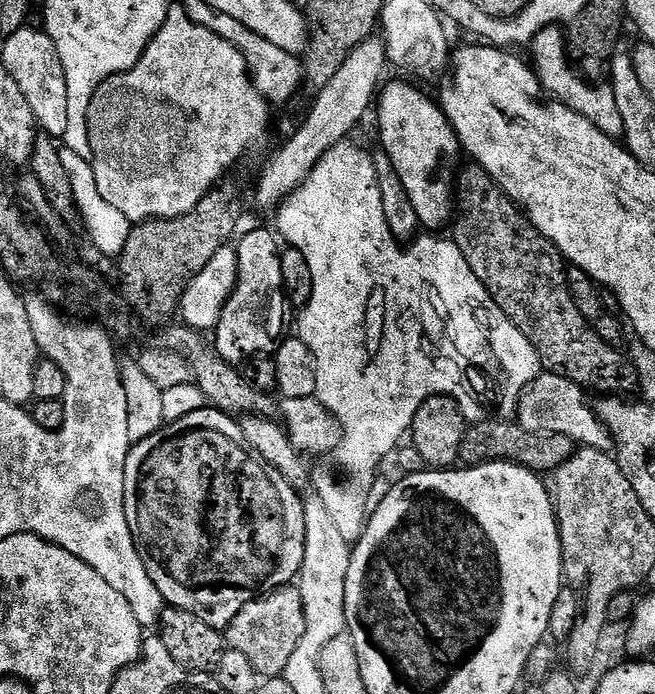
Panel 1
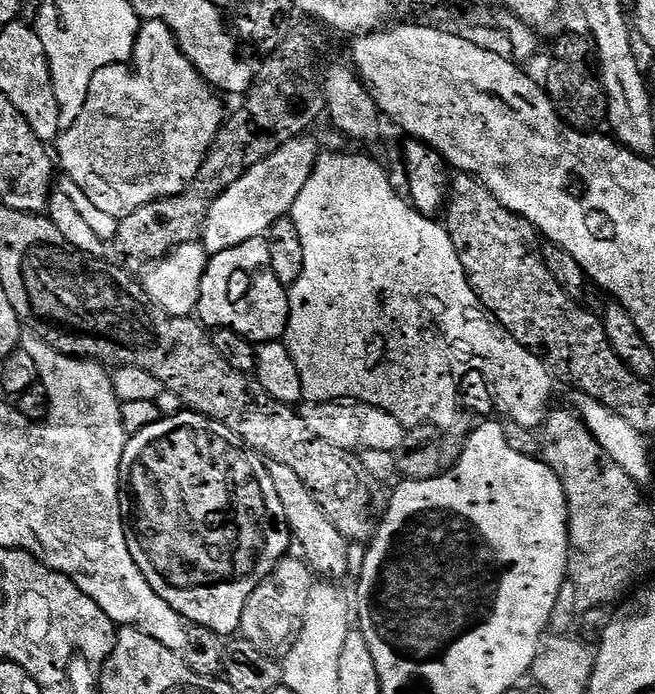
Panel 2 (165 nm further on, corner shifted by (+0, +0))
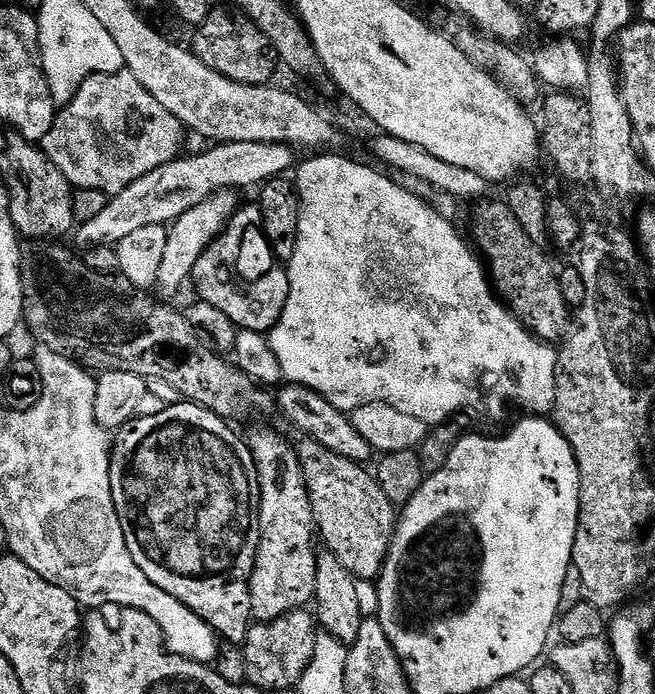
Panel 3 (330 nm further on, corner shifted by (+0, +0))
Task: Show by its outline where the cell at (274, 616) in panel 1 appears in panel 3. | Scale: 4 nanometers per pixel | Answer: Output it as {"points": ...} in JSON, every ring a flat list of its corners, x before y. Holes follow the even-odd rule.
{"points":[[260,428,257,432,247,433,246,439,248,449,252,452,256,463,260,483,260,541,256,551,256,565,252,571,252,581,248,585,250,586,252,615,257,621,265,622,281,619,284,615,313,603,318,533,316,520,312,516,308,491,304,485,304,475,297,449,291,448,287,438,279,436,272,428]]}

